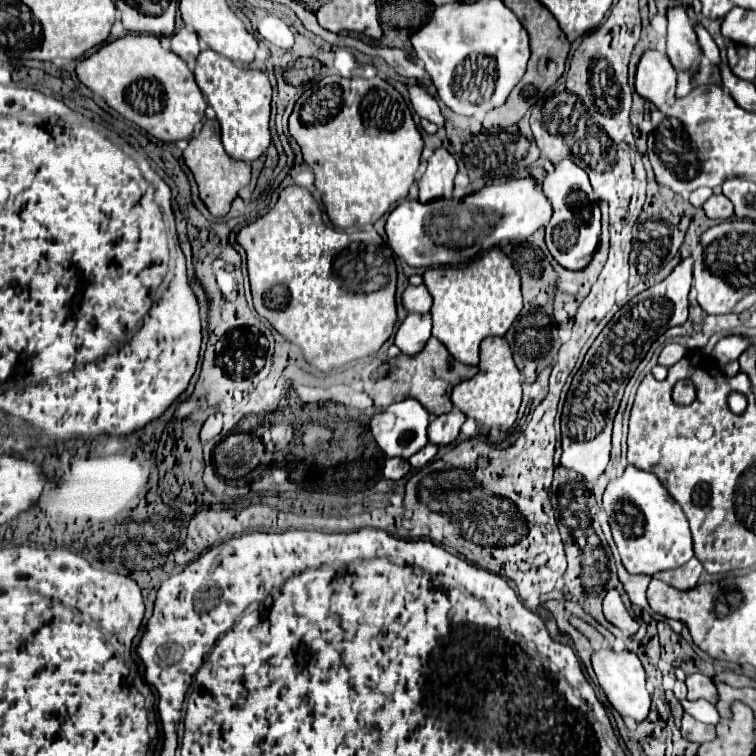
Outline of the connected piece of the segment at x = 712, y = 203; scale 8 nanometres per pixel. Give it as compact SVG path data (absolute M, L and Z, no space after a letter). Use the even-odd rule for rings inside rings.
M718 191L704 203L702 209L710 219L730 219L734 215L732 203Z

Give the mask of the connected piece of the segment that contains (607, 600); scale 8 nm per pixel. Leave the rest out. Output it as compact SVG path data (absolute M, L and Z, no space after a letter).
M610 589L604 597L604 617L618 629L626 631L628 635L636 635L638 633L638 623L630 617L628 609L624 607L620 593L616 589Z

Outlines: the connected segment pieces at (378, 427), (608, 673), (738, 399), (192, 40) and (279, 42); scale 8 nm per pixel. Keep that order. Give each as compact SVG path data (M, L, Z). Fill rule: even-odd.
M404 399L376 413L370 421L370 431L388 457L410 459L428 443L428 417L428 411L416 399Z
M596 651L592 655L592 667L594 673L598 677L600 687L606 693L608 703L622 715L622 717L632 717L636 723L642 723L648 713L650 713L650 693L646 687L646 675L644 675L644 667L640 663L640 659L634 653L622 651Z
M732 392L728 396L728 406L730 410L735 414L742 414L746 409L747 402L745 402L745 396L738 392Z
M182 29L182 31L174 33L170 49L172 49L174 53L178 53L180 57L184 57L184 61L196 59L196 55L198 55L198 51L200 51L200 49L198 49L198 37L196 37L196 33L190 31L190 29Z
M266 15L266 17L258 23L258 33L260 33L264 39L268 39L270 43L274 43L276 47L288 49L288 47L292 47L292 43L294 43L294 35L292 35L290 27L288 27L282 19L278 19L276 15Z

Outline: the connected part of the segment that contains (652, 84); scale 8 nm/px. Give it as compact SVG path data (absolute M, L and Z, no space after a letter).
M646 51L636 71L636 93L656 107L668 105L676 91L676 69L660 51Z

